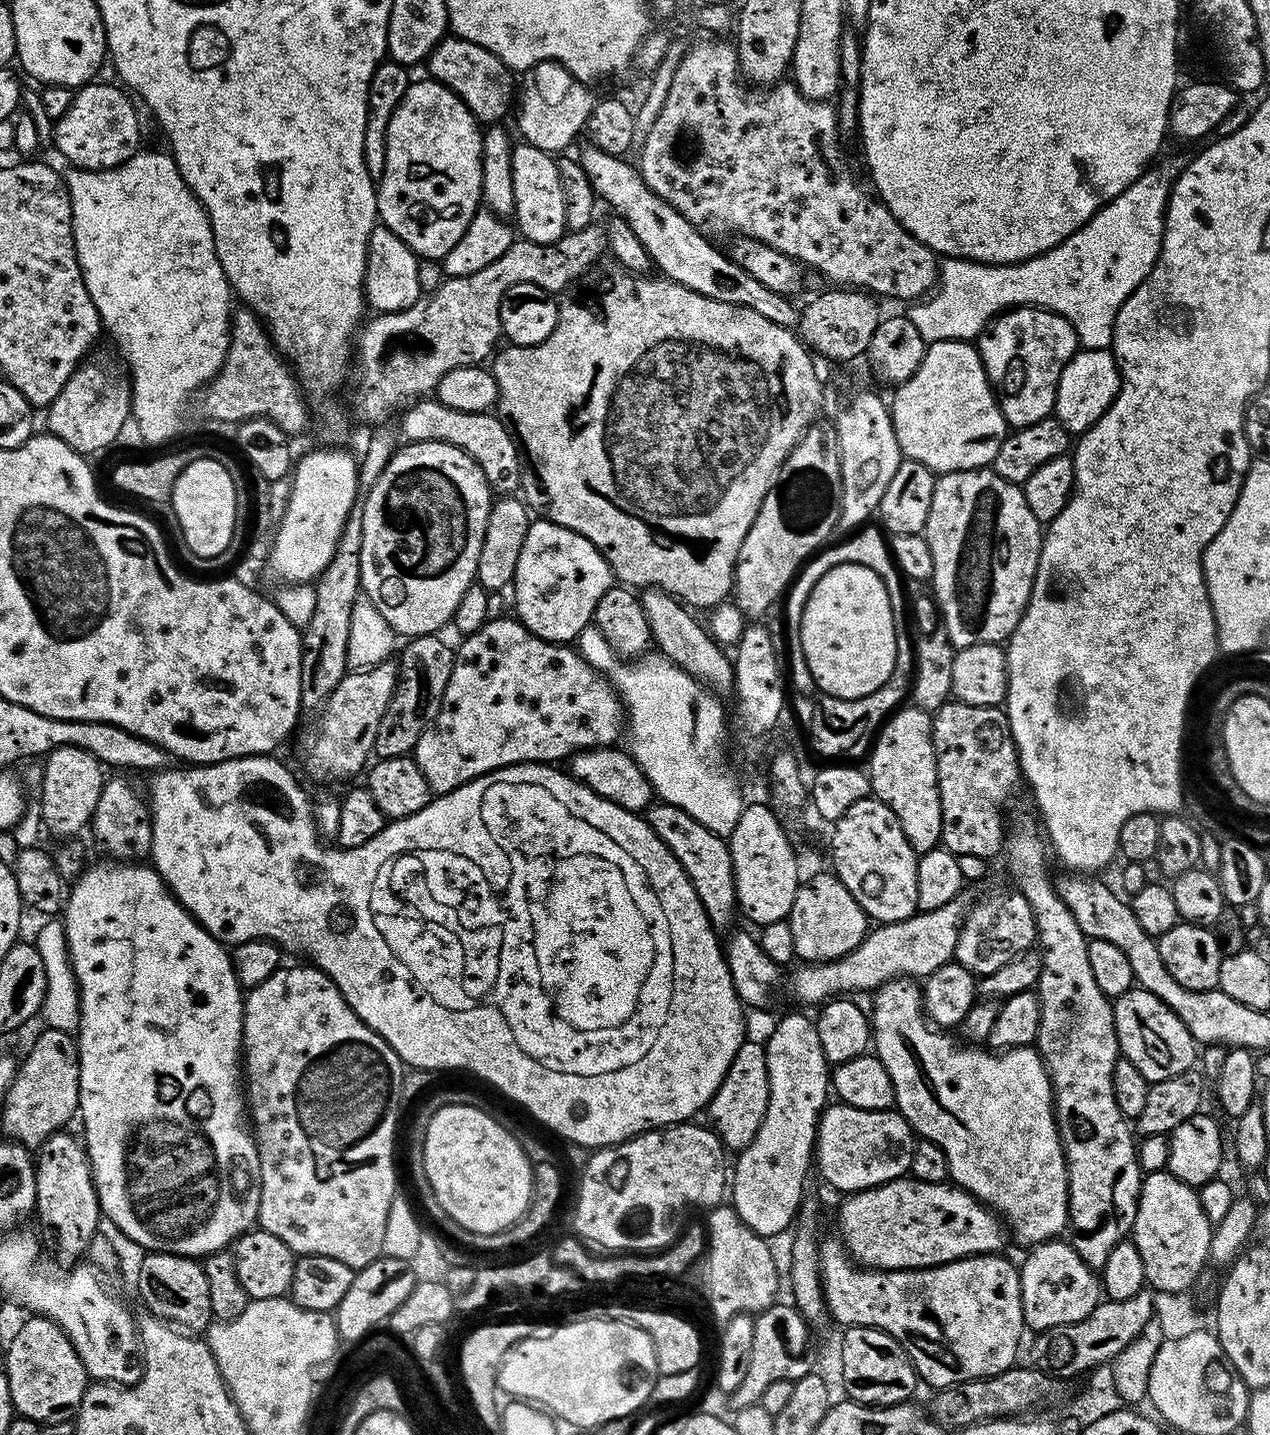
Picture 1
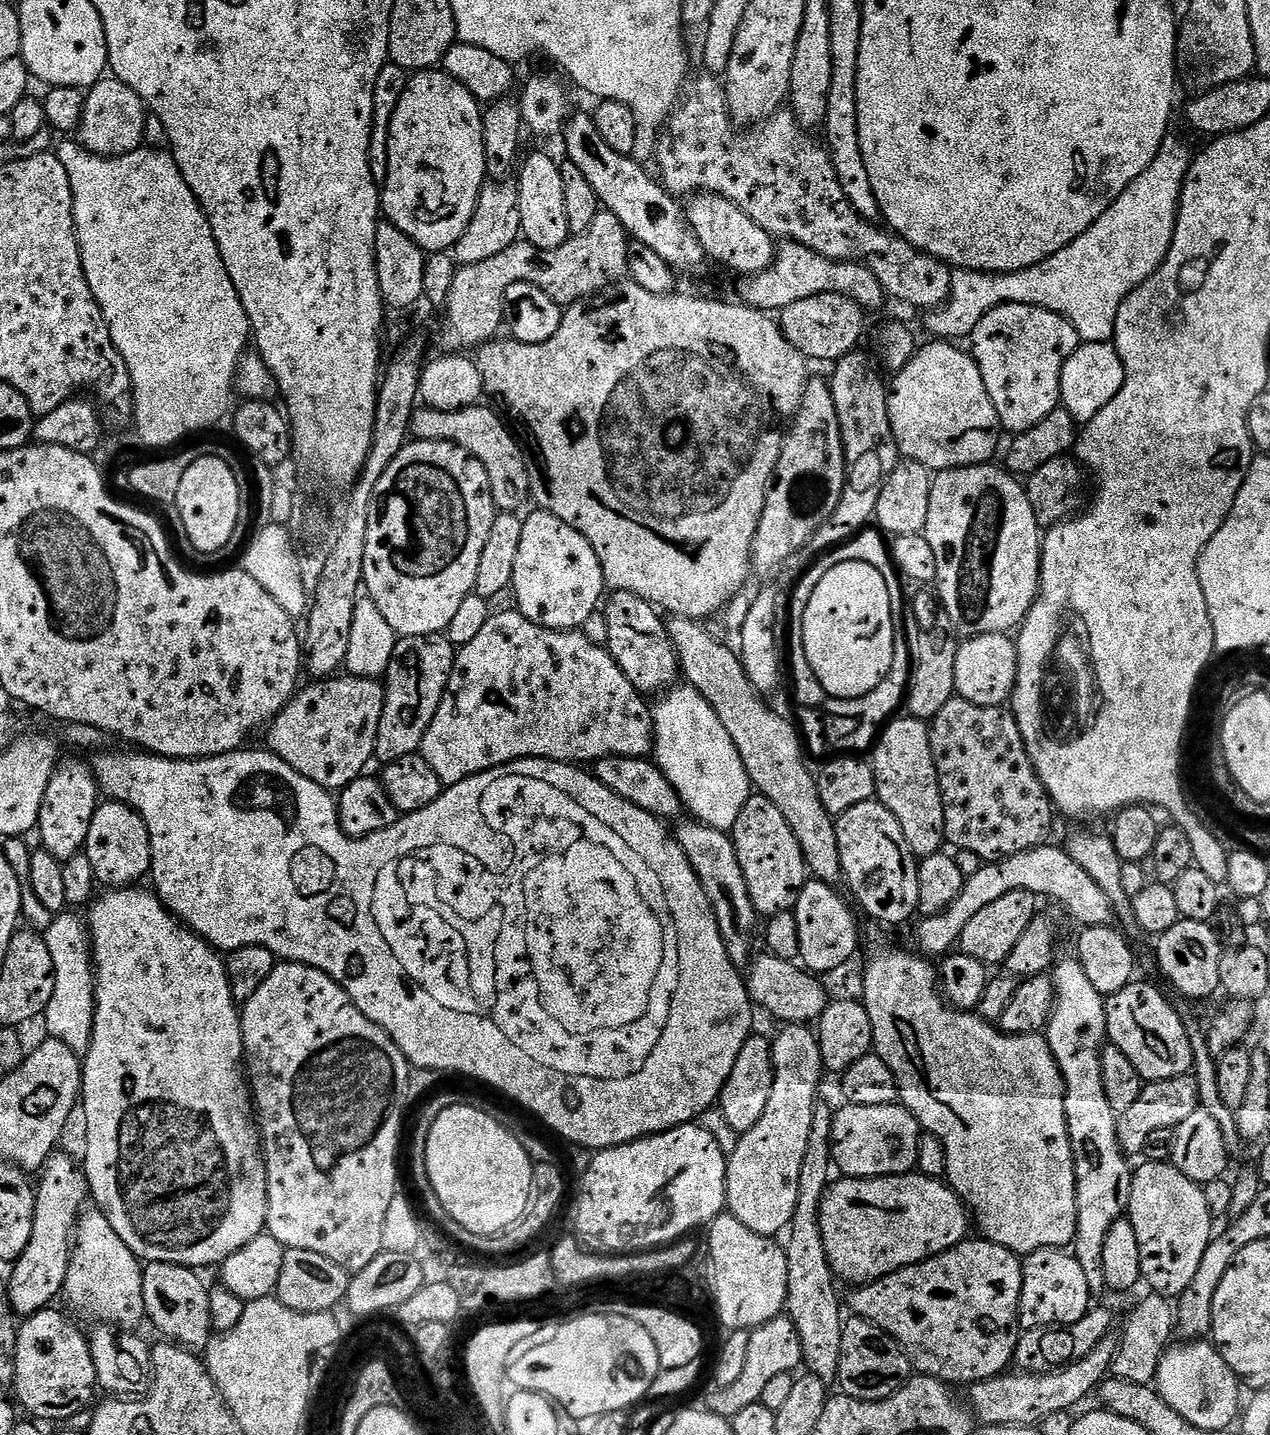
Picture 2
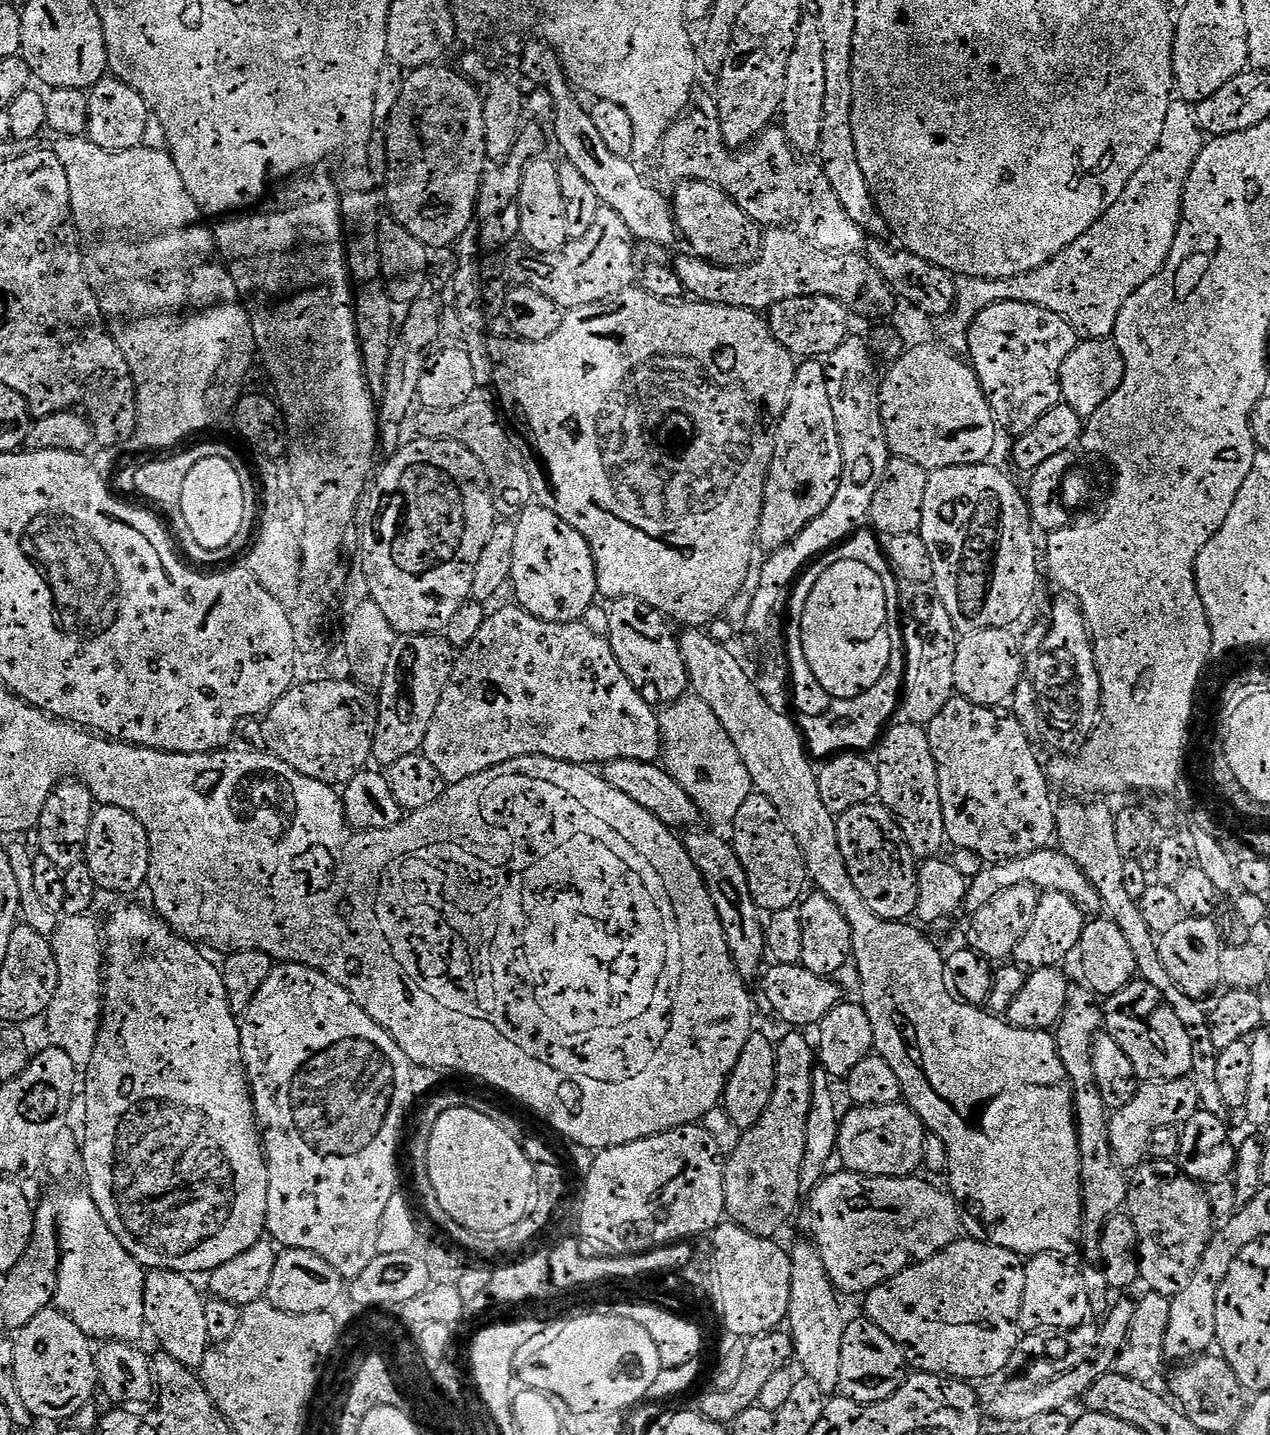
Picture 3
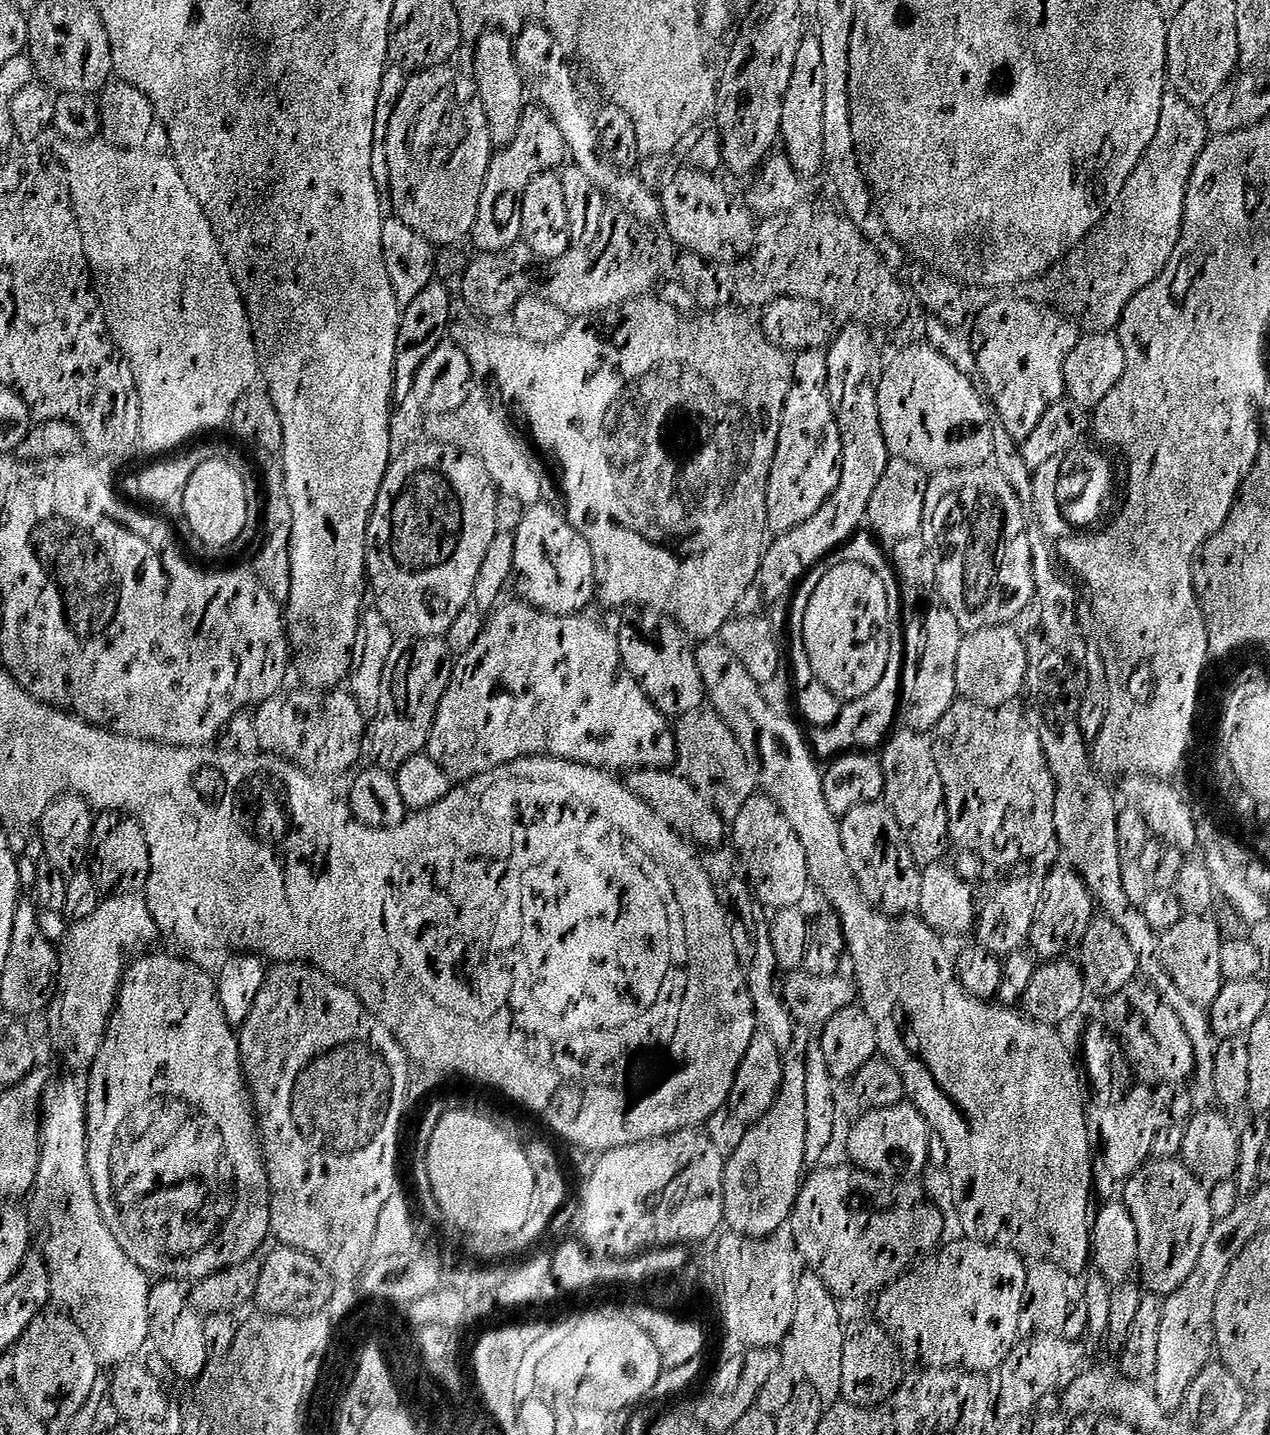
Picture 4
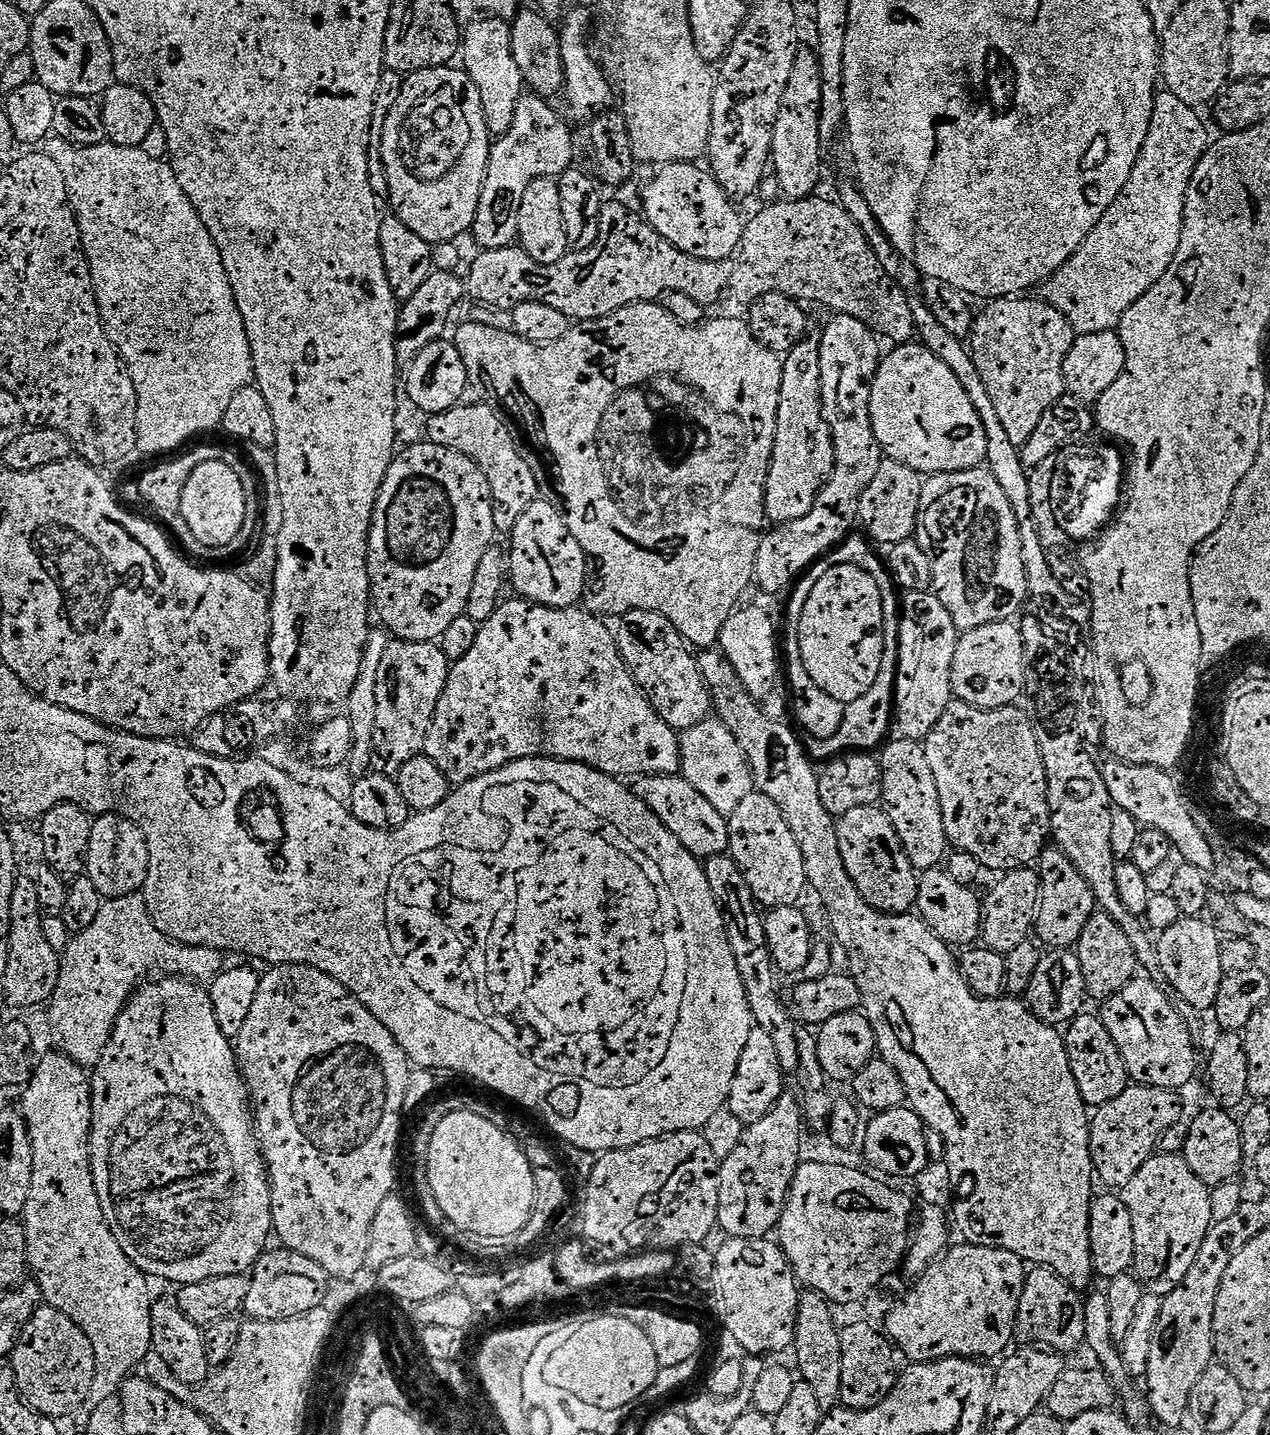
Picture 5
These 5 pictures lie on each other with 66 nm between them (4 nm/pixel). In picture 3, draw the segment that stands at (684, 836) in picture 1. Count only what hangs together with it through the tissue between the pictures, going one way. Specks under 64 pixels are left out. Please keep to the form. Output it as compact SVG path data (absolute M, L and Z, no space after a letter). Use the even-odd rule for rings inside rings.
M689 831L683 837L684 849L686 854L690 854L694 866L702 874L706 890L714 902L714 910L718 910L718 918L726 934L726 946L730 946L730 954L734 958L734 966L738 974L745 982L752 982L756 975L756 979L761 975L765 967L764 960L766 961L765 921L762 919L761 909L757 908L750 894L746 870L738 858L736 849L725 837L723 840L718 833L700 831Z

